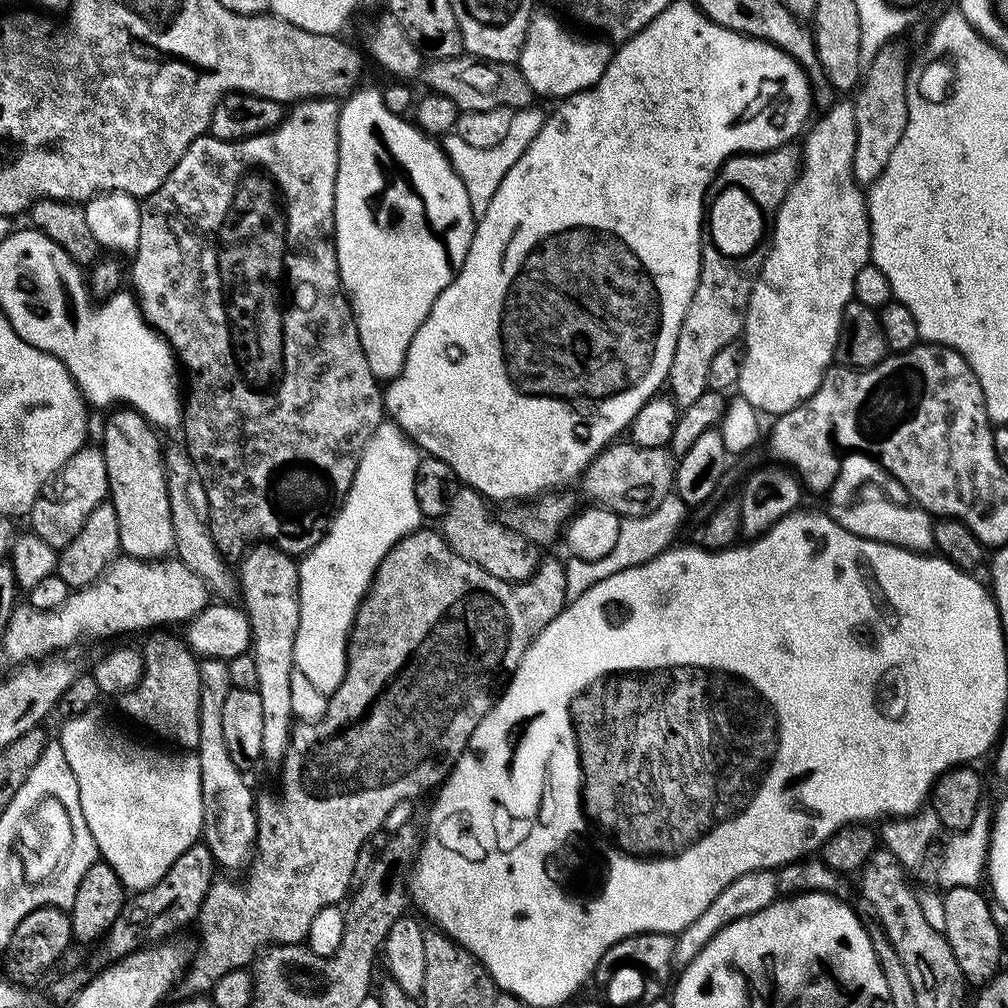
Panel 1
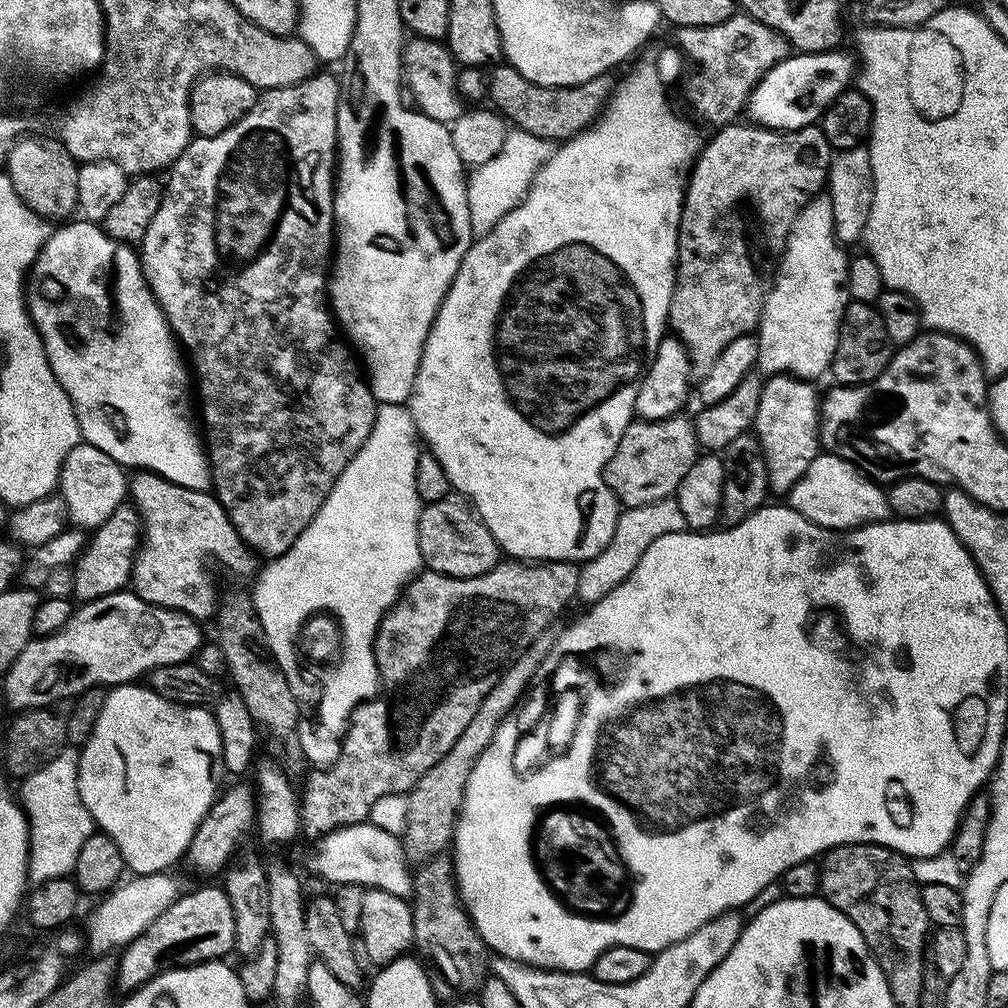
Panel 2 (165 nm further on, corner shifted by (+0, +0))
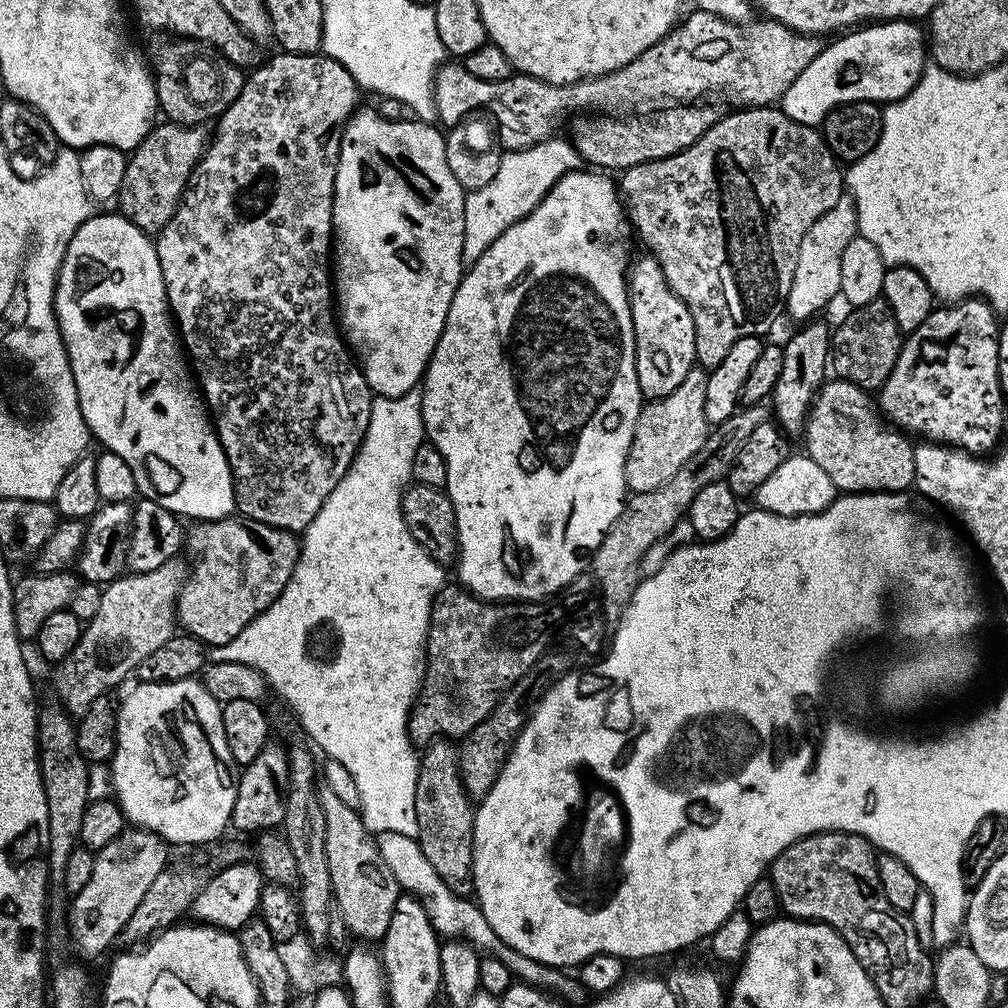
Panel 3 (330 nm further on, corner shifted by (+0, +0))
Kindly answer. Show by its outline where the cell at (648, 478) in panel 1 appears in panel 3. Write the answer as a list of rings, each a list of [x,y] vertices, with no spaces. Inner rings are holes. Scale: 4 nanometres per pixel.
[[[694,366],[676,390],[657,400],[648,400],[641,407],[624,467],[624,483],[629,493],[657,489],[706,442],[710,425],[704,413],[705,379],[705,369]]]

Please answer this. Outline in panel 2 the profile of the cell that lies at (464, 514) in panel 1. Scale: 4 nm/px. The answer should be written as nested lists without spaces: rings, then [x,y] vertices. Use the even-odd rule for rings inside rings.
[[[455,490],[446,498],[423,505],[418,518],[418,550],[425,569],[441,572],[454,578],[474,578],[501,563],[502,553],[494,534],[476,515],[467,496]]]

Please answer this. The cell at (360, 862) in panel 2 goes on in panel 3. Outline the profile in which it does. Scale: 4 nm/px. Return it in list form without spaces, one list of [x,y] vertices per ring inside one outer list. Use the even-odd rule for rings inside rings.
[[[386,832],[379,837],[378,847],[380,856],[390,866],[390,874],[394,874],[401,889],[407,895],[419,900],[422,910],[426,910],[426,918],[430,918],[430,926],[437,936],[448,942],[471,944],[481,953],[498,958],[519,983],[530,984],[534,988],[555,994],[564,1002],[567,1000],[572,1004],[579,1002],[580,992],[582,993],[581,985],[573,977],[572,981],[568,974],[561,969],[552,968],[549,964],[542,962],[534,962],[534,958],[526,958],[526,954],[518,954],[518,950],[504,944],[502,938],[498,938],[498,934],[494,934],[490,922],[486,922],[486,914],[475,899],[456,895],[450,890],[450,886],[446,886],[446,882],[442,882],[442,878],[438,878],[434,866],[430,866],[430,862],[426,858],[426,854],[422,854],[419,840],[402,834]]]

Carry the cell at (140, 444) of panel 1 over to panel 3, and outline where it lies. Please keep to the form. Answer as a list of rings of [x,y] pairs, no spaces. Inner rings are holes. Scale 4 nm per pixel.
[[[240,518],[206,520],[193,523],[191,527],[186,532],[186,548],[192,551],[196,561],[190,564],[184,585],[180,587],[176,599],[176,619],[187,635],[201,640],[206,646],[228,644],[242,634],[253,618],[261,616],[276,601],[278,594],[282,594],[300,557],[300,540],[293,533],[265,524],[255,525],[255,536],[251,532],[253,529]]]

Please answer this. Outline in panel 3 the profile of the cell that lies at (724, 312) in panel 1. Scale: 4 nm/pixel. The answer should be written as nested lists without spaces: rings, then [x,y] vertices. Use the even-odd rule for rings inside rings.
[[[776,106],[732,111],[736,112],[730,113],[729,116],[721,115],[716,124],[710,126],[688,149],[670,158],[625,168],[619,173],[620,180],[618,179],[618,195],[631,227],[633,224],[640,231],[641,238],[648,243],[647,251],[655,256],[656,261],[662,266],[662,274],[670,290],[674,290],[674,294],[678,294],[678,298],[686,302],[690,310],[690,318],[694,318],[696,364],[705,370],[716,368],[718,362],[726,358],[730,346],[738,342],[738,338],[765,335],[764,331],[771,326],[772,319],[782,312],[782,305],[790,290],[790,282],[794,278],[794,266],[798,262],[798,250],[802,246],[802,238],[806,238],[810,226],[814,226],[814,222],[818,222],[818,218],[822,218],[822,214],[826,214],[826,210],[830,210],[830,206],[839,202],[846,192],[841,161],[837,160],[832,151],[824,145],[823,135],[813,125],[794,122]]]

